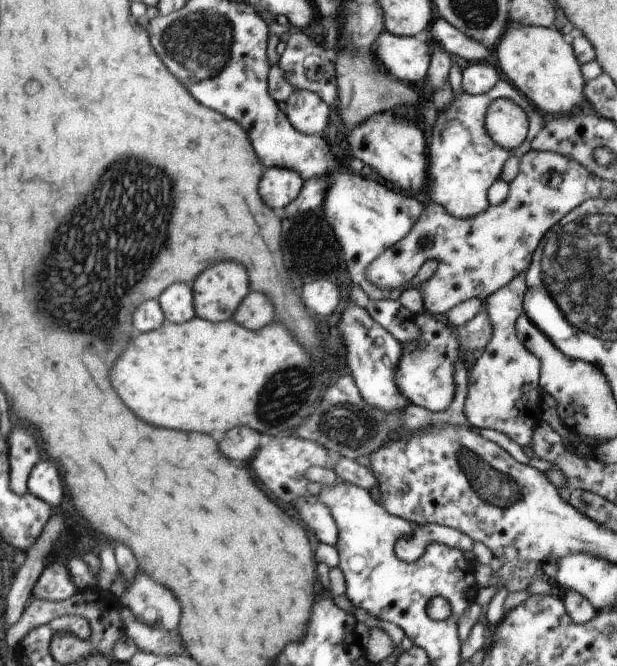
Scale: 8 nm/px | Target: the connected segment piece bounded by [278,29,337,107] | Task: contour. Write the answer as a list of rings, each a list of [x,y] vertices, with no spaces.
[[[298,29],[289,32],[286,50],[281,55],[278,66],[285,72],[287,83],[295,89],[313,92],[327,107],[331,107],[336,97],[335,70],[333,70],[333,54],[317,46],[309,36]]]

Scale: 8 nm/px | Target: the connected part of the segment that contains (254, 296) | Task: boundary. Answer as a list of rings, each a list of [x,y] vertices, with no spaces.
[[[251,292],[243,300],[232,320],[242,324],[249,330],[258,331],[265,328],[267,324],[271,324],[275,314],[276,310],[273,310],[273,304],[265,294]]]

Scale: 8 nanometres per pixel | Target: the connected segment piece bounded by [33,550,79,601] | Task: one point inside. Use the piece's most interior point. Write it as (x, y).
(55, 585)

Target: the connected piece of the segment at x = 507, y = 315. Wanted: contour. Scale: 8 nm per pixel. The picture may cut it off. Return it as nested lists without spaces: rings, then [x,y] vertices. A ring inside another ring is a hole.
[[[521,272],[483,301],[491,324],[491,338],[469,370],[467,396],[463,401],[463,414],[470,426],[502,432],[521,448],[530,446],[533,426],[541,422],[542,403],[537,388],[539,361],[517,341],[514,330],[526,292],[524,277]]]

